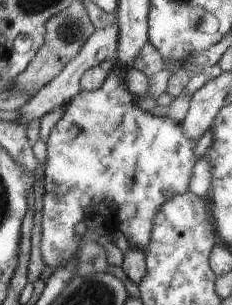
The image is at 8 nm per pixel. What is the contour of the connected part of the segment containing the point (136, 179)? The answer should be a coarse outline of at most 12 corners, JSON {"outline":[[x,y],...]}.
{"outline":[[118,79],[78,91],[50,129],[40,255],[110,209],[145,253],[184,193],[198,139]]}

